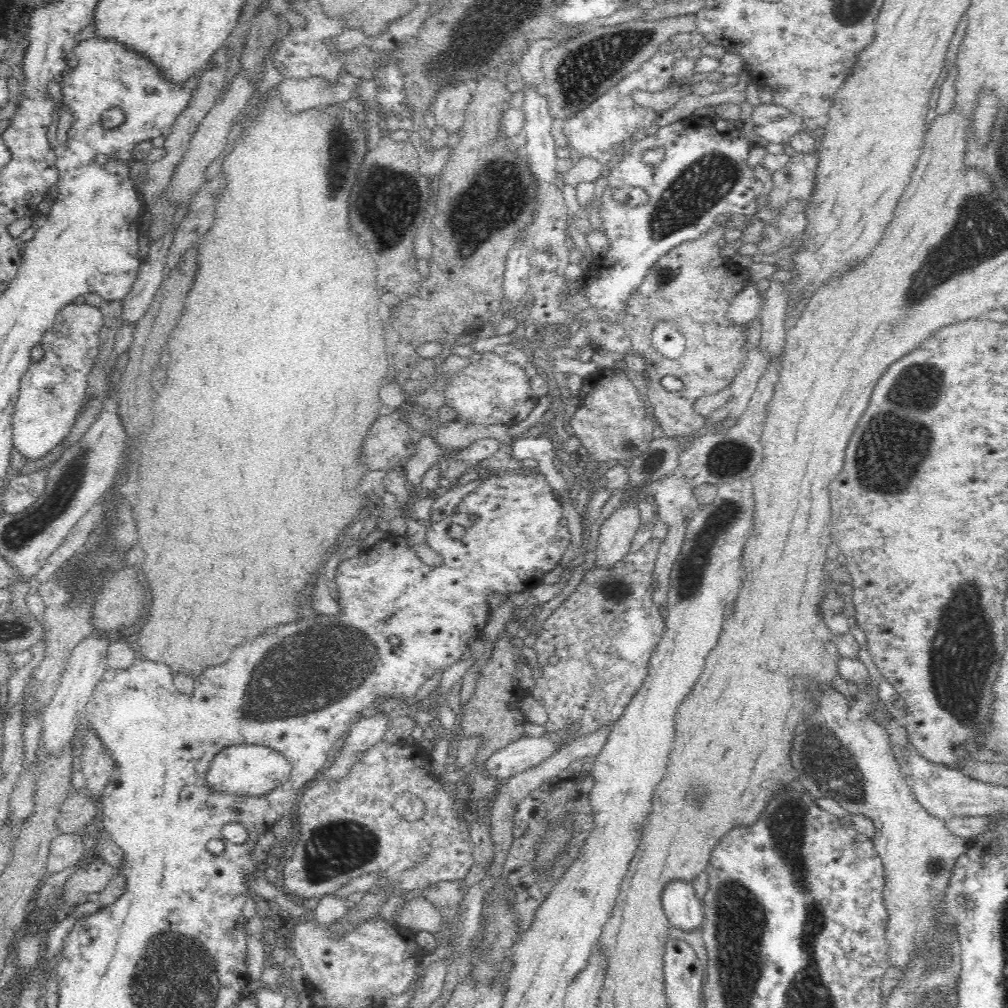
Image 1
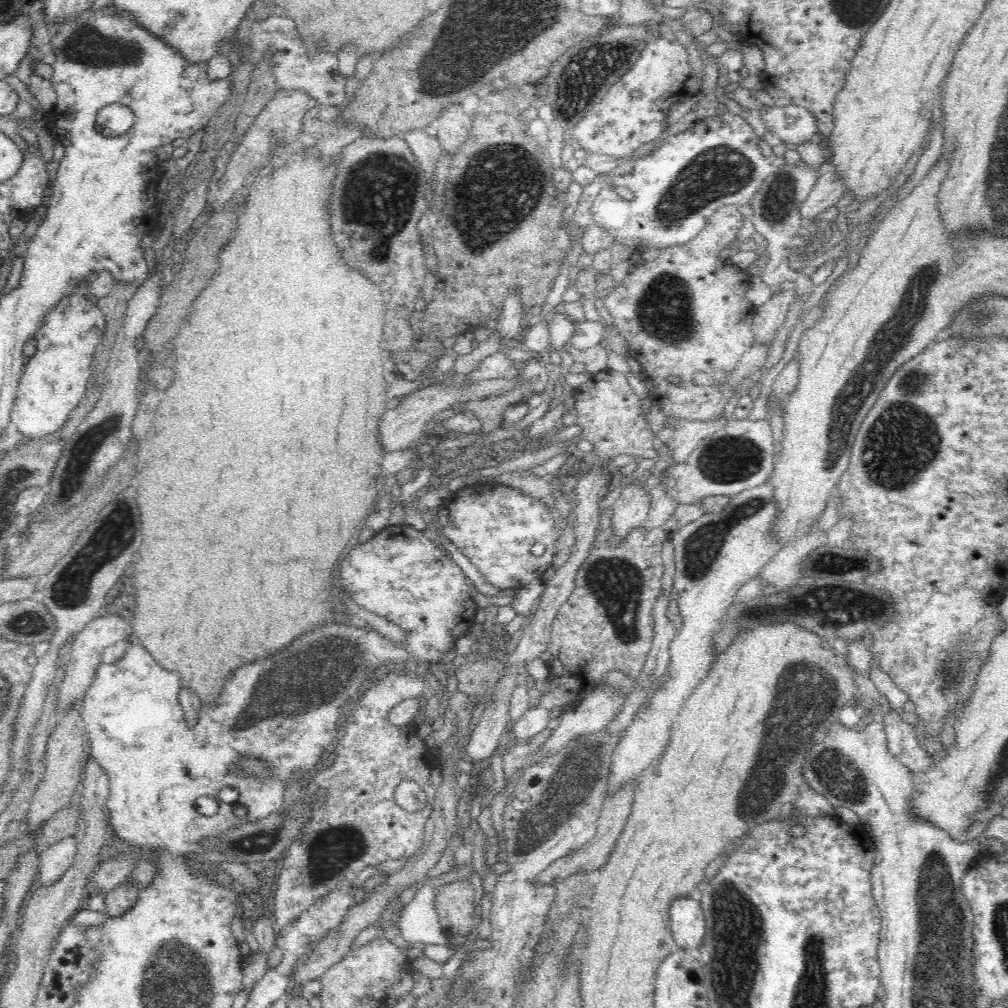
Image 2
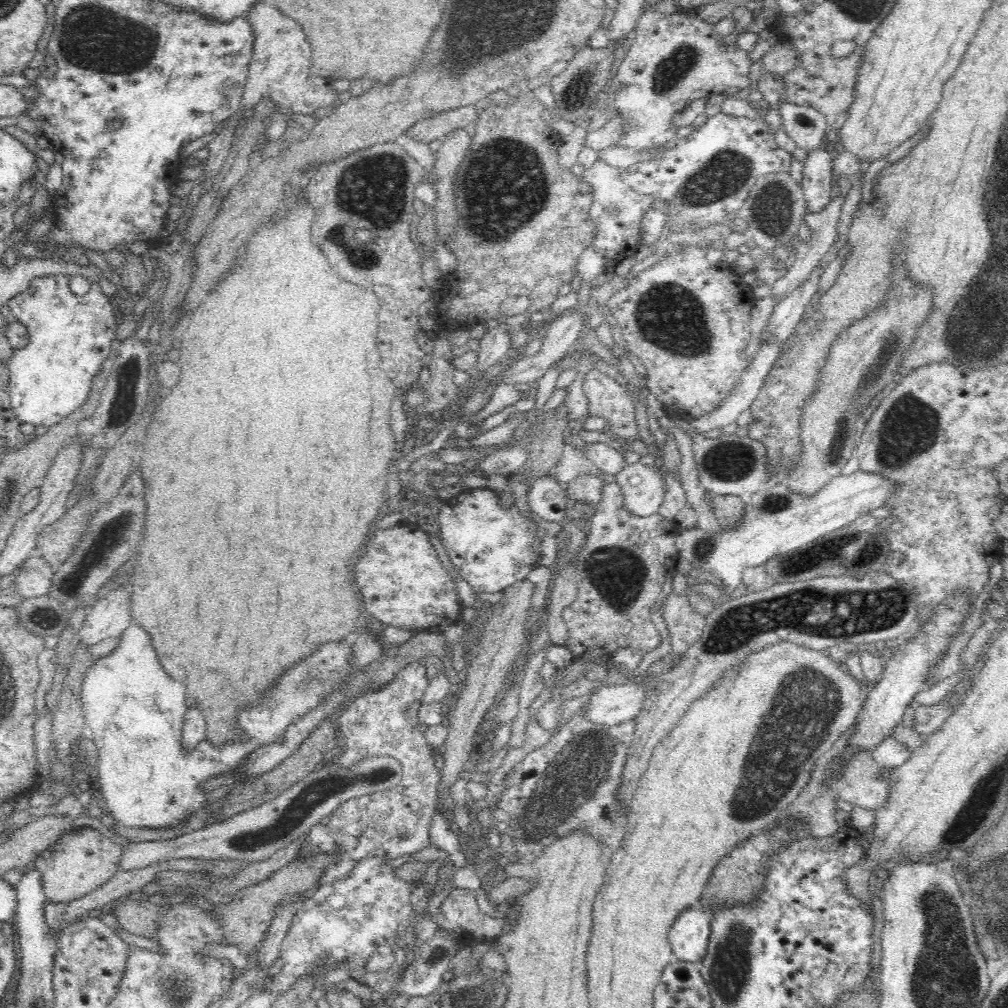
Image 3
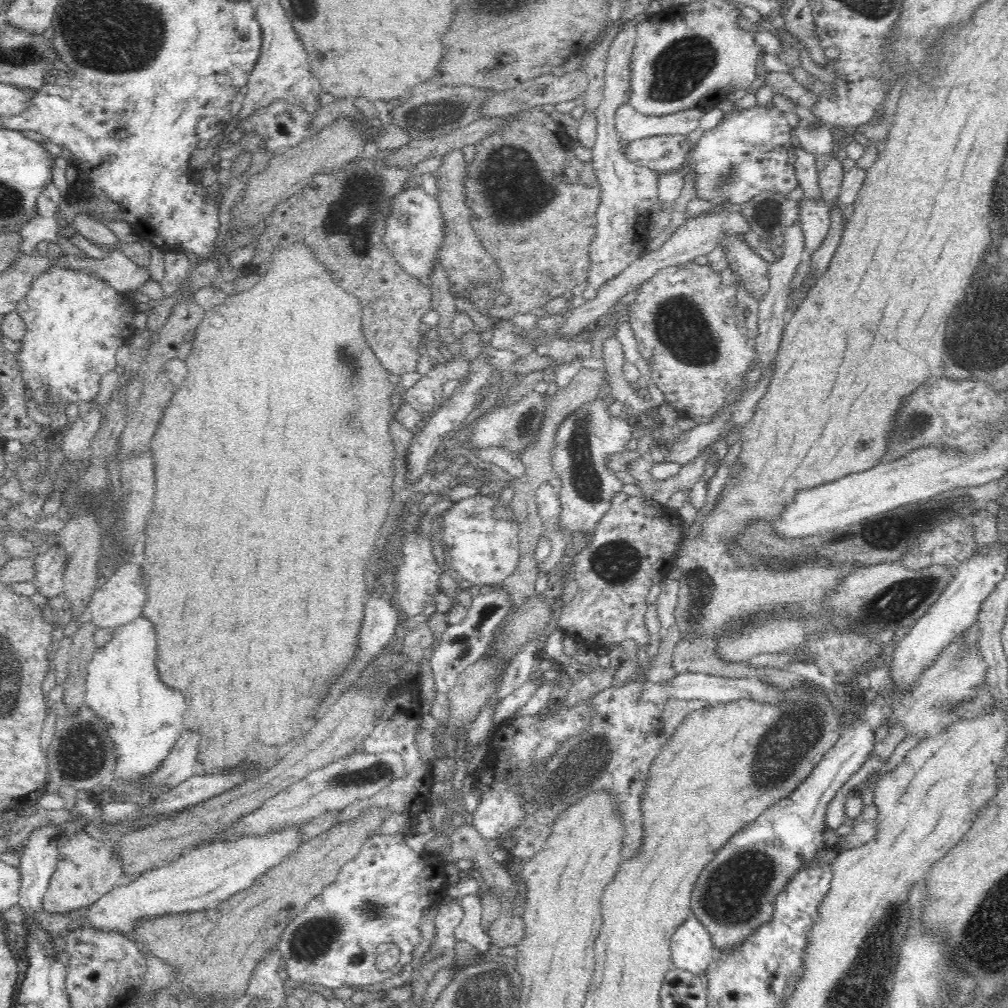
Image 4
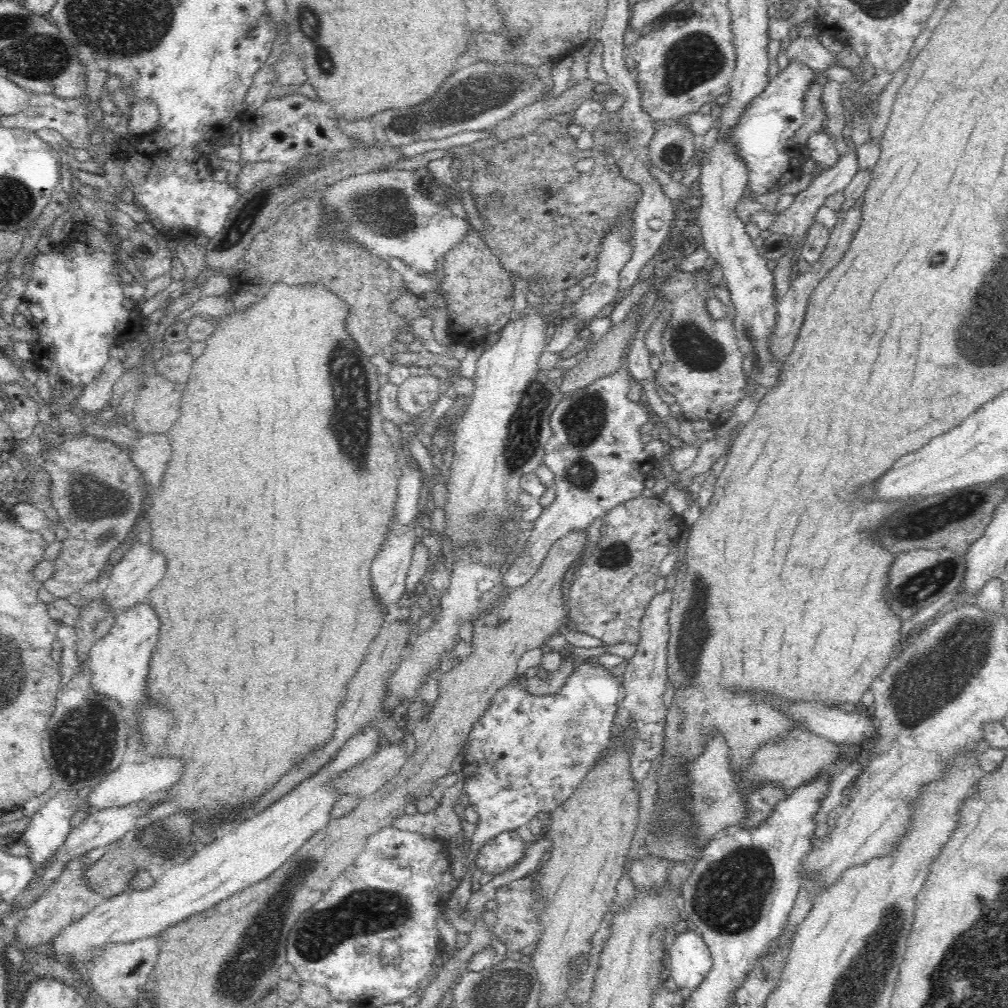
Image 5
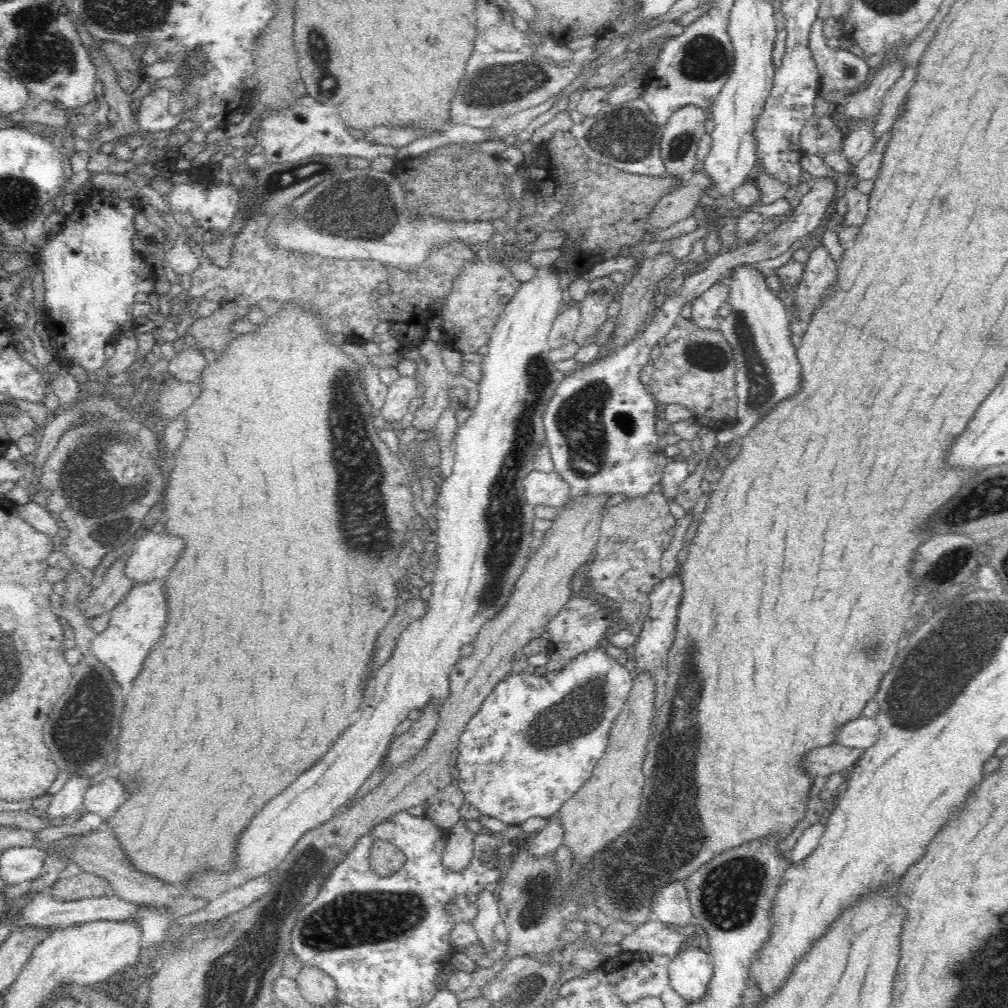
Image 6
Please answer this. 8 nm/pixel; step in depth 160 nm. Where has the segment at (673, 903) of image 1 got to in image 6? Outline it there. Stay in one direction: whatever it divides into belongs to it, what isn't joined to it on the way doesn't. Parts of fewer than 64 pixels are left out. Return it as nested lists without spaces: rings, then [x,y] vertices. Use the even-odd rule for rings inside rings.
[[[688,947],[671,959],[670,982],[674,990],[691,1003],[706,994],[713,970],[708,952],[698,947]]]

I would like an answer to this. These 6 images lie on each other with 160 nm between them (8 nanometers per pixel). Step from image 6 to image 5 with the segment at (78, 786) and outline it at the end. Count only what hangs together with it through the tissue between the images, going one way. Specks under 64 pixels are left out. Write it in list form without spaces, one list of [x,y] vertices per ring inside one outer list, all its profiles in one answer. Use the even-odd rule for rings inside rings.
[[[70,790],[61,791],[46,805],[40,807],[40,810],[31,818],[27,829],[22,833],[21,841],[29,846],[30,853],[27,857],[35,868],[35,872],[38,872],[42,868],[42,864],[46,860],[50,860],[58,852],[60,846],[64,844],[64,840],[68,838],[72,816],[81,808],[86,808],[85,802],[80,800],[77,792]]]

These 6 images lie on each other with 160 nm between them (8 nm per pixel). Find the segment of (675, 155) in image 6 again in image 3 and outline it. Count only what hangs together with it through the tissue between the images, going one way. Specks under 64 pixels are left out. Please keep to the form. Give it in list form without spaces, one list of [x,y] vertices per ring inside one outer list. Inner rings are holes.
[[[669,143],[661,146],[650,146],[650,148],[628,148],[627,146],[616,145],[599,150],[597,158],[614,168],[625,169],[634,163],[661,157],[661,154],[670,149],[672,145],[673,143]]]

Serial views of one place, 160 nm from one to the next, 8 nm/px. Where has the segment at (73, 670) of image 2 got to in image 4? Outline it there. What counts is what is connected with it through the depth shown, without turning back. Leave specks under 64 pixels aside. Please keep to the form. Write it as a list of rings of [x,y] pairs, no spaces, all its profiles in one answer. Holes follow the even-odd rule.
[[[124,561],[124,565],[108,579],[102,580],[98,589],[92,595],[87,606],[86,618],[94,623],[97,628],[118,628],[136,620],[142,614],[146,602],[146,587],[141,568],[138,564]]]

